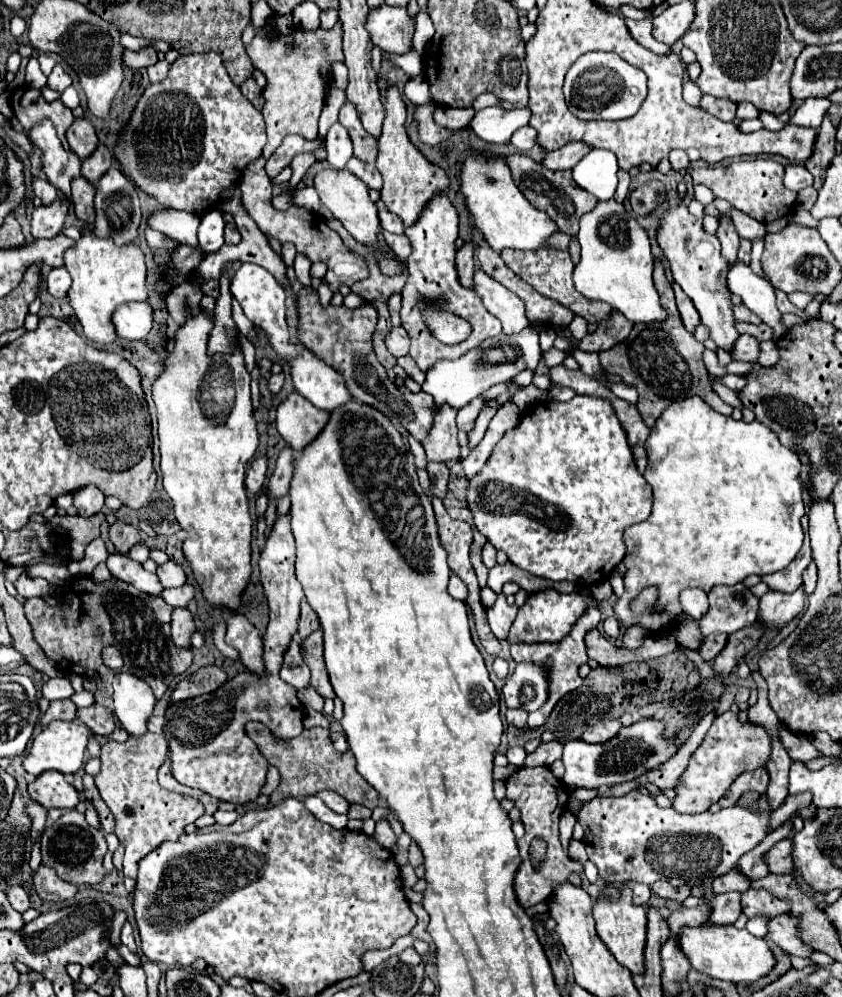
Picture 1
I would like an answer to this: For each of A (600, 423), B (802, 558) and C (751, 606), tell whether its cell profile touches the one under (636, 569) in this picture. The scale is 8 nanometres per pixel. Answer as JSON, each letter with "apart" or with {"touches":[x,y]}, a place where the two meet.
{"A":{"touches":[638,522]},"B":{"touches":[796,553]},"C":{"touches":[725,585]}}

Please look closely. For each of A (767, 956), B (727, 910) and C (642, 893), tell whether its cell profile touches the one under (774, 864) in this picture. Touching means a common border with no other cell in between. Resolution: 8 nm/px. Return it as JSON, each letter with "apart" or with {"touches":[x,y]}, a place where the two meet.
{"A":"apart","B":"apart","C":"apart"}

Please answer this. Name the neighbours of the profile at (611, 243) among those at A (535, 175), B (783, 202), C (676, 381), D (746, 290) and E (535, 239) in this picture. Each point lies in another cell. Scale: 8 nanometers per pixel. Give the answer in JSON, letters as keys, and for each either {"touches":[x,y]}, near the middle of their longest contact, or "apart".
{"A":{"touches":[582,215]},"B":"apart","C":{"touches":[659,299]},"D":"apart","E":"apart"}

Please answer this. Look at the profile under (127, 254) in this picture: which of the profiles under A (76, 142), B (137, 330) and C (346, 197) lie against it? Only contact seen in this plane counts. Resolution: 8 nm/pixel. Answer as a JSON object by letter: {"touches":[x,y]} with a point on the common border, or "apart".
{"A":"apart","B":{"touches":[116,308]},"C":"apart"}

